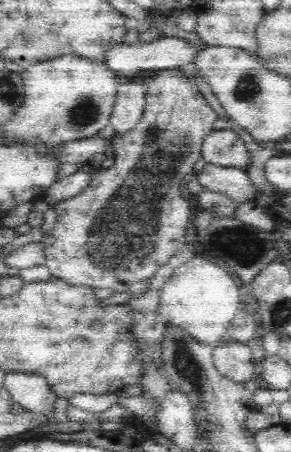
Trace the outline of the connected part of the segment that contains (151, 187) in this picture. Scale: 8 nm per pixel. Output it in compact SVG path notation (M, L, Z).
M182 65L158 71L154 76L147 76L139 81L144 83L147 93L147 105L145 105L141 123L137 123L137 125L127 133L116 134L112 137L114 165L109 167L109 169L98 169L94 166L90 166L93 179L91 179L89 187L87 187L83 193L79 193L79 195L67 199L67 201L61 201L61 203L56 203L53 206L56 213L55 225L40 241L44 247L44 265L49 269L49 273L51 273L53 277L65 280L67 283L85 284L85 286L91 286L93 289L107 288L119 293L127 292L129 287L135 285L137 281L143 281L153 277L157 269L162 267L181 249L185 244L185 235L187 235L185 229L189 229L189 226L192 225L195 212L191 210L189 202L185 201L183 196L181 196L179 186L181 179L193 176L193 166L202 158L203 141L205 141L207 135L214 131L213 123L218 119L217 113L209 106L209 103L205 101L205 97L199 93L196 83L189 81L189 77L183 73Z

